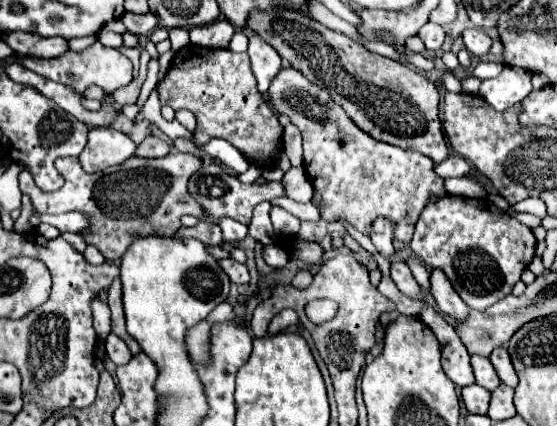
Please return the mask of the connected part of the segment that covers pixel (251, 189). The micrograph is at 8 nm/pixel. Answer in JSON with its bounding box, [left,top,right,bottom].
[188,163,286,225]

